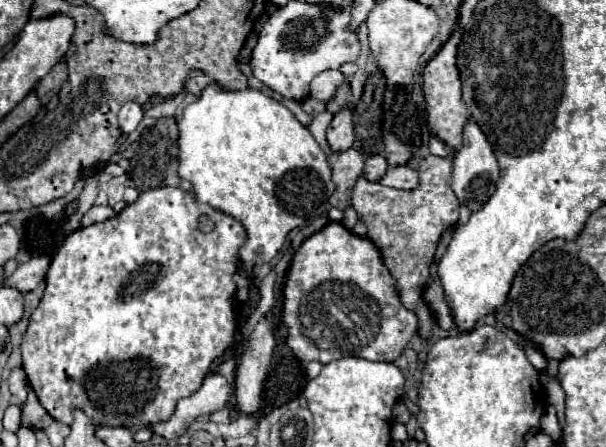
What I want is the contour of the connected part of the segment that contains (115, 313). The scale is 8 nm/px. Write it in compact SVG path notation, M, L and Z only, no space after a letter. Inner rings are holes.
M155 188L143 192L133 204L127 204L123 212L117 216L91 224L87 228L79 228L71 232L59 252L55 254L51 268L47 272L47 286L45 294L37 306L37 310L29 318L27 332L21 340L21 354L23 354L23 370L29 378L29 384L33 386L41 406L59 422L71 424L73 422L73 410L79 408L87 416L95 420L97 426L125 426L125 428L145 428L147 424L157 424L161 420L169 420L169 416L177 408L177 400L191 396L201 388L205 376L211 372L213 360L221 358L227 348L233 346L237 336L237 320L235 320L235 282L233 276L237 274L237 252L245 244L247 234L239 220L233 216L215 210L209 204L201 204L195 198L195 192L187 192L181 188ZM201 216L209 216L215 224L211 232L201 232L197 228L197 222Z

